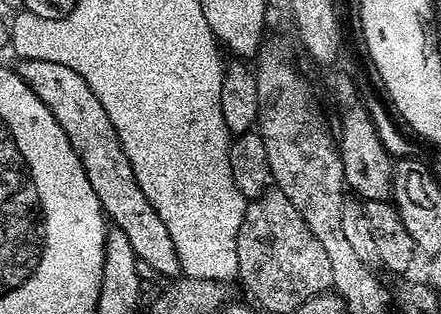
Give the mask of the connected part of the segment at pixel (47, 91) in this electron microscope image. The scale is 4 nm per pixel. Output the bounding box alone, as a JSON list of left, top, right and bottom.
[17,58,180,280]

